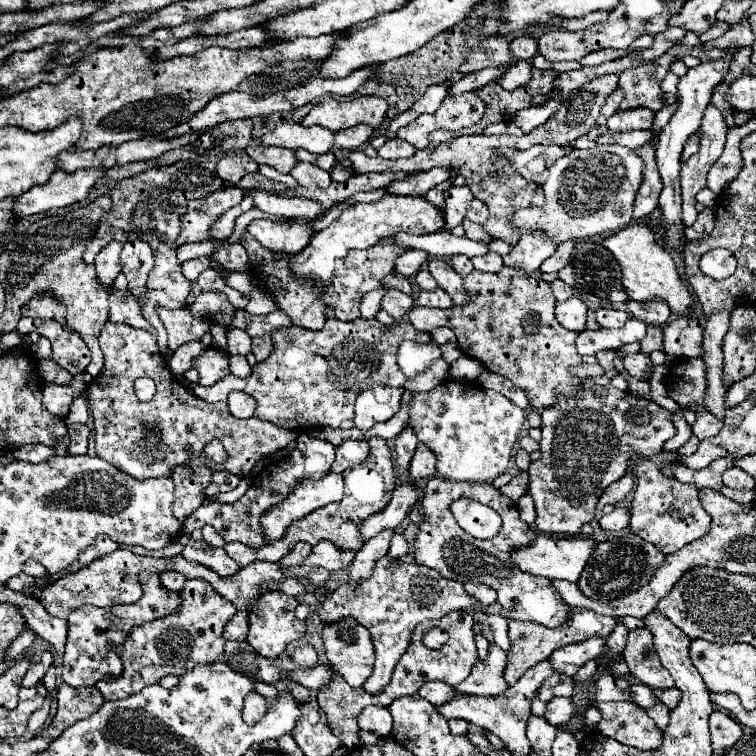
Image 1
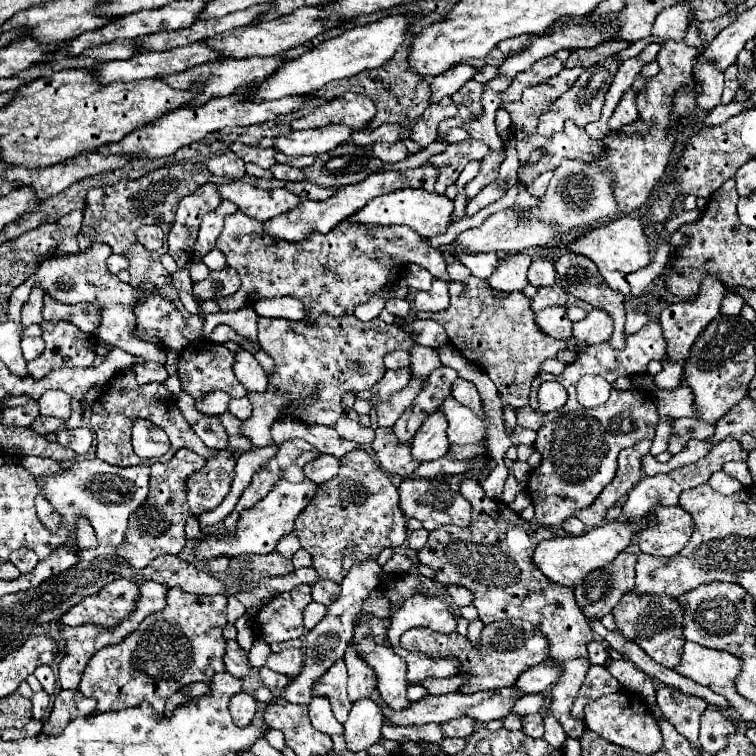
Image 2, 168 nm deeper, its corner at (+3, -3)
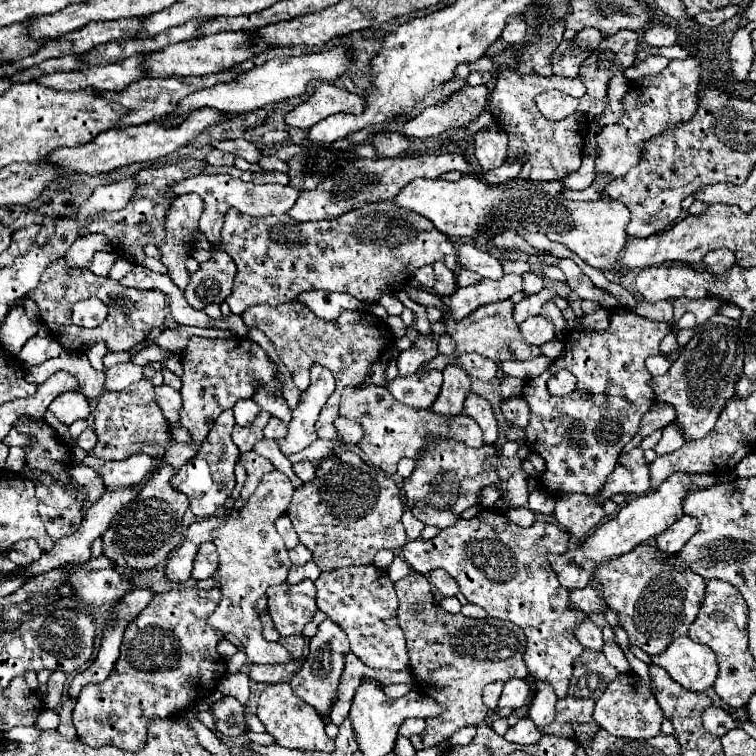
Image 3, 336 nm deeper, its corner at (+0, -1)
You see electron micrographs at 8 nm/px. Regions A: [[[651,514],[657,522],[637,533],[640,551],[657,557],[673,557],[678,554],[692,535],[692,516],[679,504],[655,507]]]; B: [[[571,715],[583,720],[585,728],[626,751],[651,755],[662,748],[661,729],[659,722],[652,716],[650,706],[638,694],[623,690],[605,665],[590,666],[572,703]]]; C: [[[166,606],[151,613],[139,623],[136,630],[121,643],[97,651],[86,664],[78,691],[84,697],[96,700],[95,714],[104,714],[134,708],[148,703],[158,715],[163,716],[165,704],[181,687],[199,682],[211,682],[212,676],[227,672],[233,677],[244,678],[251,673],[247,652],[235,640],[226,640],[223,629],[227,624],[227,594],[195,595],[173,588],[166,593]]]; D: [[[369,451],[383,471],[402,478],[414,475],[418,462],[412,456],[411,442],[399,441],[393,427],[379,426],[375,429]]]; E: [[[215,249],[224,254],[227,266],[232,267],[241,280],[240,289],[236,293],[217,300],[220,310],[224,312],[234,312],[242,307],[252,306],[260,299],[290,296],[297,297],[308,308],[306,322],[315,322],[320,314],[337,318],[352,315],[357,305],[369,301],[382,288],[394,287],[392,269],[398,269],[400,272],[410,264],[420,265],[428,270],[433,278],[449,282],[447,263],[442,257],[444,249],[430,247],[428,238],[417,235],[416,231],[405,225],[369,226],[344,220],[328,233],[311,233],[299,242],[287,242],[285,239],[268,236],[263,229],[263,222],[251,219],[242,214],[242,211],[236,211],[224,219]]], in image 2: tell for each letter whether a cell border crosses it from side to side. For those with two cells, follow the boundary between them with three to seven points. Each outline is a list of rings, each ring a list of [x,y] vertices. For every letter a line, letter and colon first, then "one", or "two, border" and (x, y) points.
A: one
B: two, border (622, 689), (591, 700), (583, 708), (583, 719)
C: two, border (227, 640), (222, 655), (225, 671)
D: one
E: one

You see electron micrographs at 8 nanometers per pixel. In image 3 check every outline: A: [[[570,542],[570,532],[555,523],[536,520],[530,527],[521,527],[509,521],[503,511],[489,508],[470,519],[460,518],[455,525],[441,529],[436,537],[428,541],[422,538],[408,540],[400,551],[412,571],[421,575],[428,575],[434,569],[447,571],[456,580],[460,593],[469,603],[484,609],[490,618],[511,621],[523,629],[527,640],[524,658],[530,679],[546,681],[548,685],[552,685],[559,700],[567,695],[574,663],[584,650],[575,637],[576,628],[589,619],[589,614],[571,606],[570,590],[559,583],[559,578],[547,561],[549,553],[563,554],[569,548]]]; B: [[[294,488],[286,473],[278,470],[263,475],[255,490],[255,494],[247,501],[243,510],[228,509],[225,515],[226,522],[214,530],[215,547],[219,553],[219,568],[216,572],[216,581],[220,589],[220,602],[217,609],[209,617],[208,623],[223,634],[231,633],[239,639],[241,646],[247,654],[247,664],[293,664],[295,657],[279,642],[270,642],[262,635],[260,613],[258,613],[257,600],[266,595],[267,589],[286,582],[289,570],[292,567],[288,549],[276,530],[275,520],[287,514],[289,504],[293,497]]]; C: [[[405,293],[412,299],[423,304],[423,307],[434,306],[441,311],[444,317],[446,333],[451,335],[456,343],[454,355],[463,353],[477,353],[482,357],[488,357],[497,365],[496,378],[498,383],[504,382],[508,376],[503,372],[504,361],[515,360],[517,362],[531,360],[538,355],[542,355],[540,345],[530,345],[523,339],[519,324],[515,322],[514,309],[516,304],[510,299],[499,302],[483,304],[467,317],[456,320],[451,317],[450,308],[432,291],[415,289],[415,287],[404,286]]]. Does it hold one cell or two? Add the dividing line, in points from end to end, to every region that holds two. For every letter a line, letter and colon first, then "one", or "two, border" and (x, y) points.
A: one
B: one
C: one

